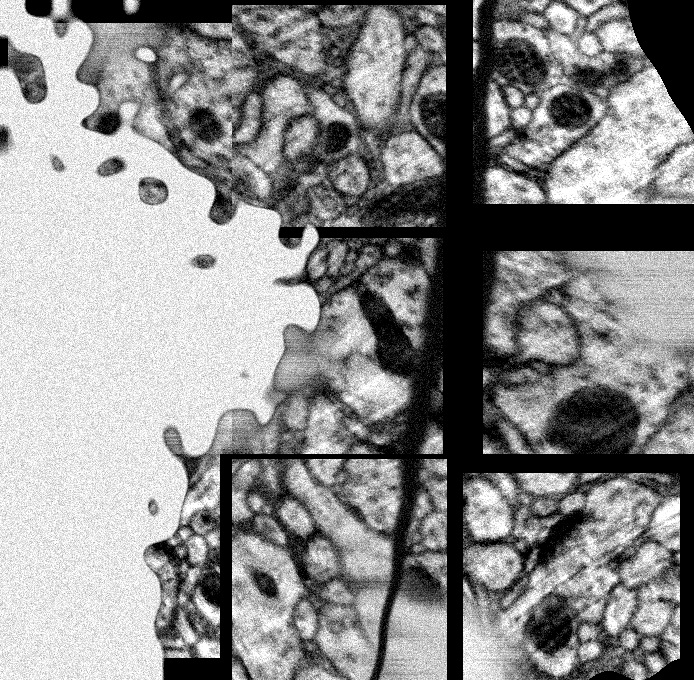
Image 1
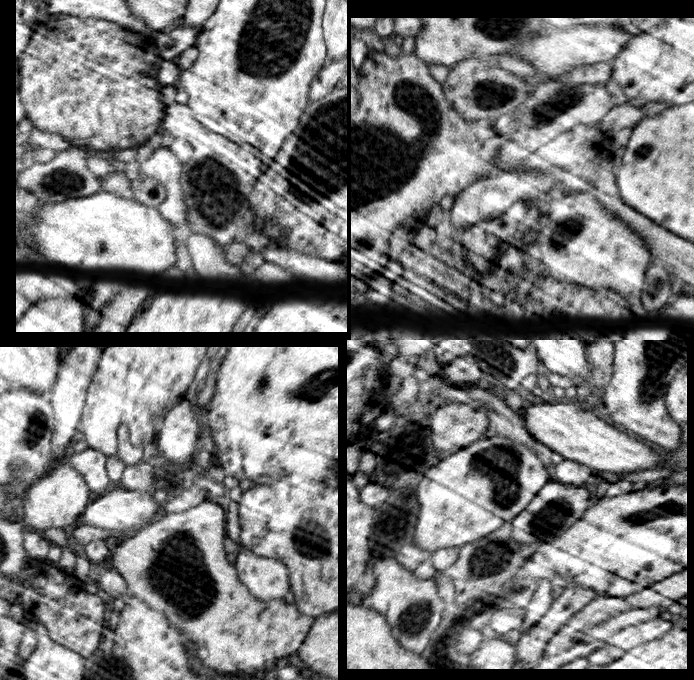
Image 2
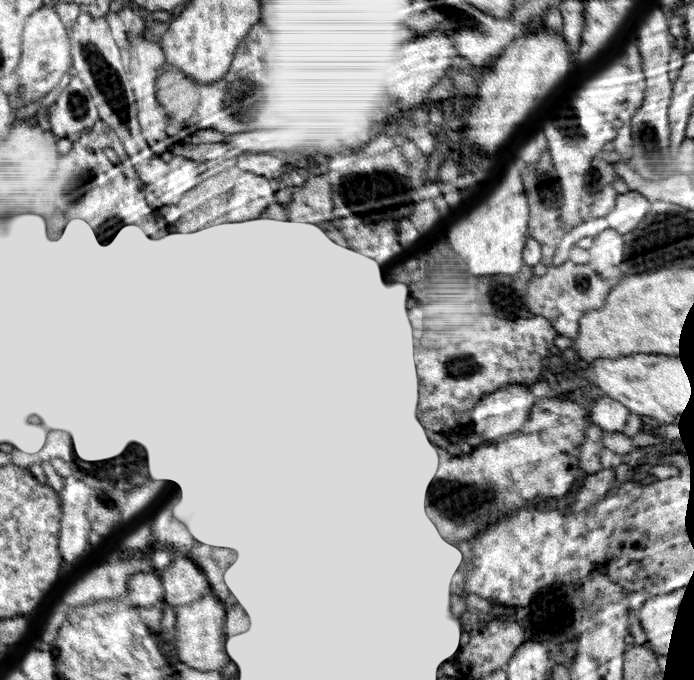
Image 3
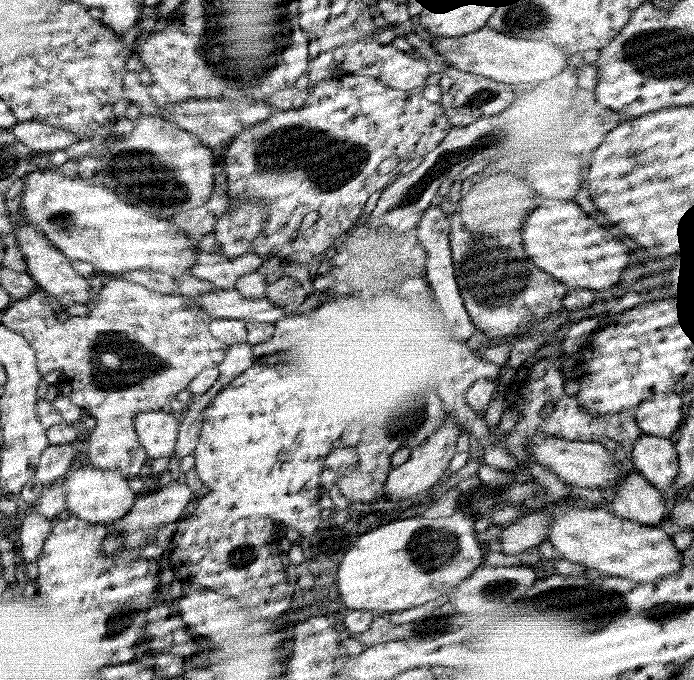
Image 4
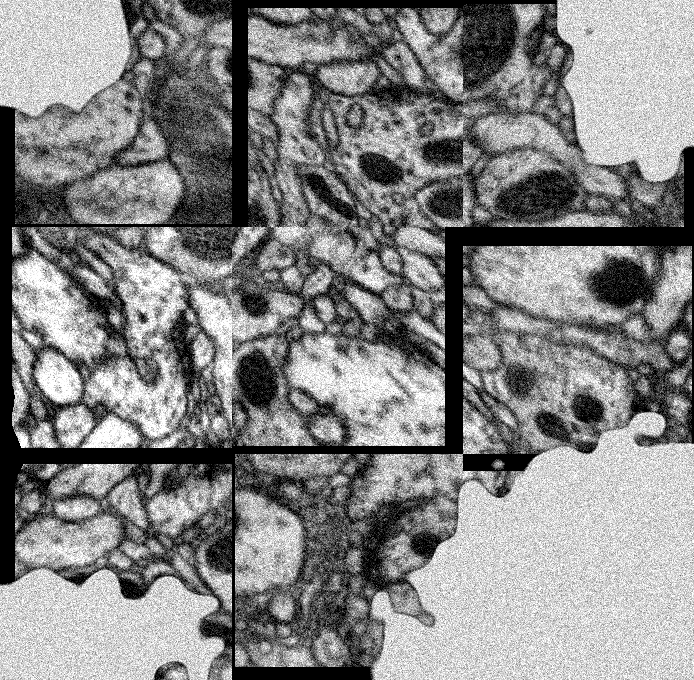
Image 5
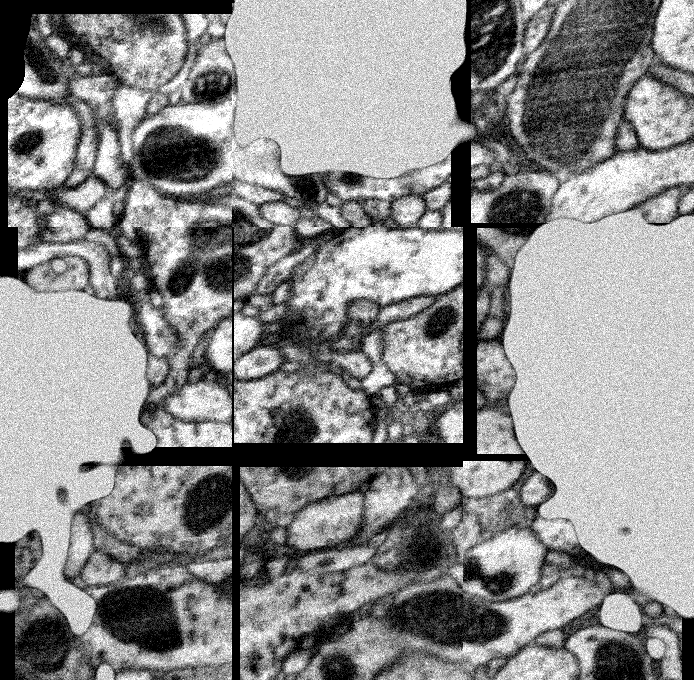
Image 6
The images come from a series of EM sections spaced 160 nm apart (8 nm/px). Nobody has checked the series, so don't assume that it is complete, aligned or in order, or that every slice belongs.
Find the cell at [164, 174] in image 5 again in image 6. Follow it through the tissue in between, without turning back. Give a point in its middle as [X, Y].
[662, 118]

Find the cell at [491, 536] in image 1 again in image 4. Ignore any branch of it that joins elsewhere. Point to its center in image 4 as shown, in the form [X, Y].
[95, 495]

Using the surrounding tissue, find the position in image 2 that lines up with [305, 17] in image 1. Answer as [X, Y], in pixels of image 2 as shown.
[613, 386]

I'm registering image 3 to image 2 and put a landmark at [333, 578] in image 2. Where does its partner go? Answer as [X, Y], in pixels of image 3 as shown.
[516, 353]

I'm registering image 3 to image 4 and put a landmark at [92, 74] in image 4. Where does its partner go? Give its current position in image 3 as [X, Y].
[5, 486]

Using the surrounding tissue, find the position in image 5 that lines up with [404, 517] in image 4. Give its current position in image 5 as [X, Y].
[247, 485]

